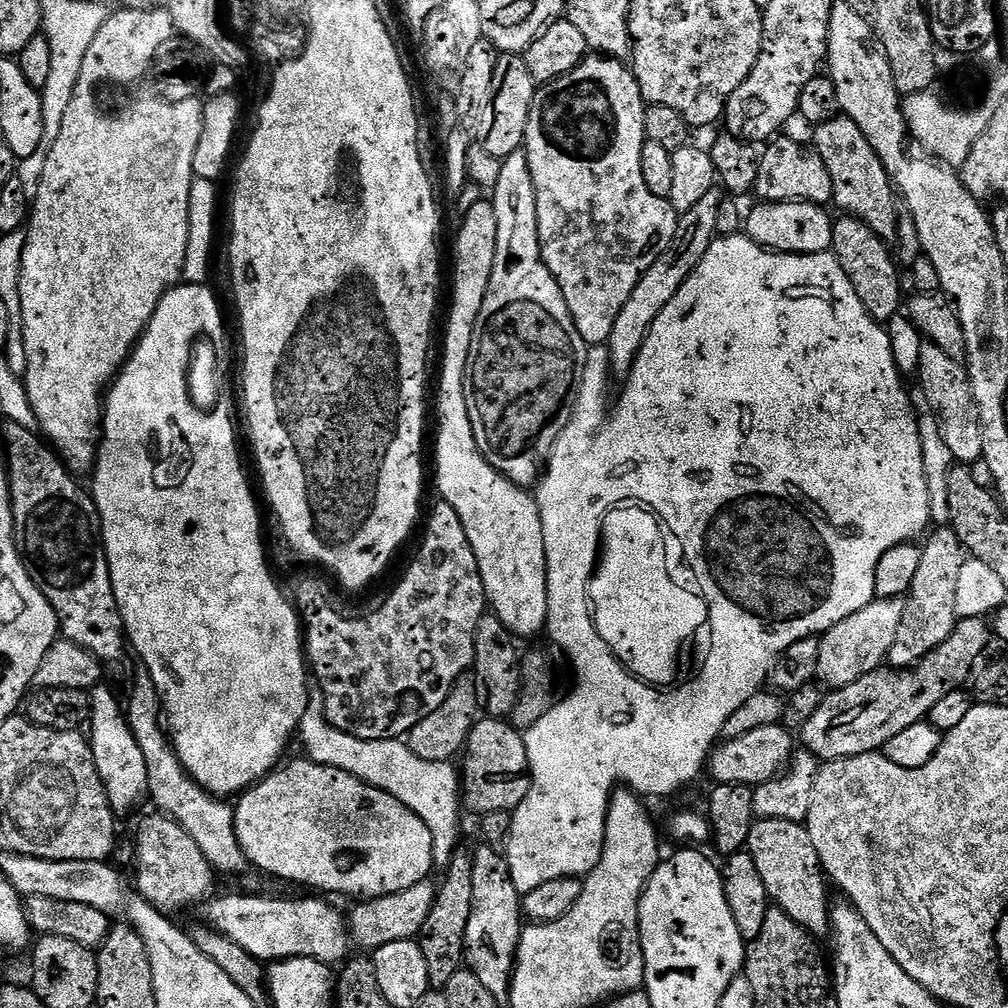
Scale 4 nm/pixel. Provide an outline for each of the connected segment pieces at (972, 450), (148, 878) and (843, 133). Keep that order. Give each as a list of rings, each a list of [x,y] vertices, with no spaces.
[[[924,342],[921,346],[921,362],[918,371],[918,386],[925,392],[927,411],[932,414],[941,430],[943,441],[960,466],[975,465],[982,457],[982,426],[978,426],[978,410],[970,390],[968,369],[946,350]]]
[[[161,812],[153,813],[139,824],[136,832],[134,886],[140,896],[160,913],[176,916],[192,904],[205,903],[214,894],[216,871],[177,820]]]
[[[837,114],[833,120],[815,125],[813,132],[816,133],[811,143],[822,162],[826,162],[826,171],[830,174],[832,204],[840,207],[844,216],[853,216],[855,220],[870,226],[870,230],[874,230],[881,240],[895,241],[900,227],[900,216],[896,212],[898,196],[878,154],[870,142],[866,142],[866,134],[858,130],[858,122],[849,116]]]

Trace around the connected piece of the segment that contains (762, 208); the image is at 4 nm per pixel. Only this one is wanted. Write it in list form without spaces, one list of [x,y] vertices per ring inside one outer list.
[[[801,200],[777,204],[760,202],[755,206],[757,208],[747,209],[742,228],[758,246],[770,252],[784,252],[787,256],[809,256],[831,249],[834,220],[828,217],[827,207]]]

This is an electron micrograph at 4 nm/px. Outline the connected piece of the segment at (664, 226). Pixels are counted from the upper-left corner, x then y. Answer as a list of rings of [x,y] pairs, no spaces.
[[[589,54],[577,68],[570,70],[570,74],[537,87],[536,97],[530,106],[530,118],[526,122],[522,151],[528,155],[530,174],[534,178],[540,253],[544,259],[544,265],[548,267],[550,274],[556,279],[562,290],[562,298],[566,298],[566,306],[574,318],[574,326],[578,330],[578,334],[582,334],[585,345],[588,346],[607,345],[610,330],[614,330],[614,321],[618,319],[618,313],[621,312],[622,306],[626,306],[630,294],[634,294],[634,286],[638,286],[638,282],[642,282],[642,274],[646,274],[646,270],[650,270],[650,266],[654,266],[654,262],[658,262],[658,258],[662,258],[662,254],[668,249],[670,242],[674,242],[678,213],[672,209],[669,200],[654,198],[654,194],[650,194],[650,190],[646,190],[646,182],[642,182],[642,146],[646,139],[644,134],[645,107],[646,101],[636,81],[636,75],[627,63],[610,56]]]

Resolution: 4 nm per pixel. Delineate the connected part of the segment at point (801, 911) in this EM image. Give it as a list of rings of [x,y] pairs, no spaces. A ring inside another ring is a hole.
[[[757,819],[750,830],[746,850],[754,858],[754,866],[758,866],[758,875],[766,886],[769,901],[790,914],[790,918],[812,936],[827,937],[830,932],[829,885],[807,827],[798,822]]]

